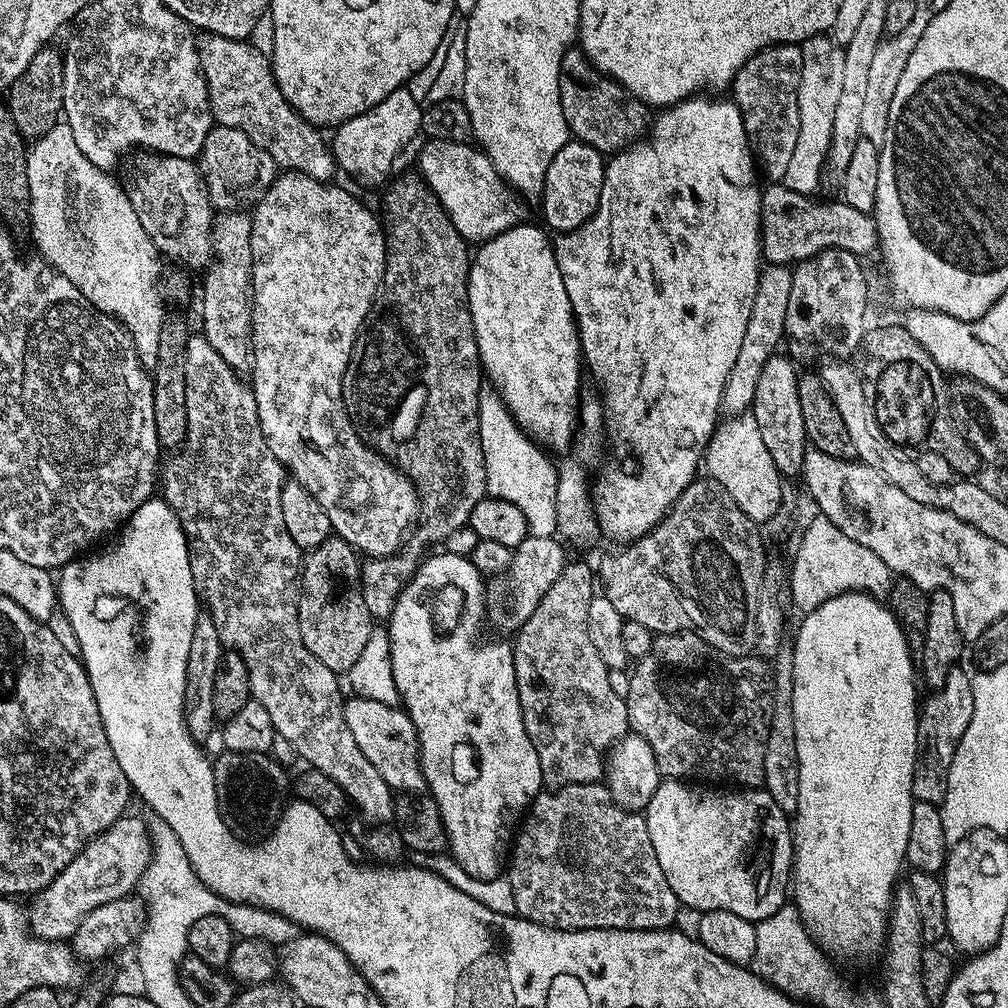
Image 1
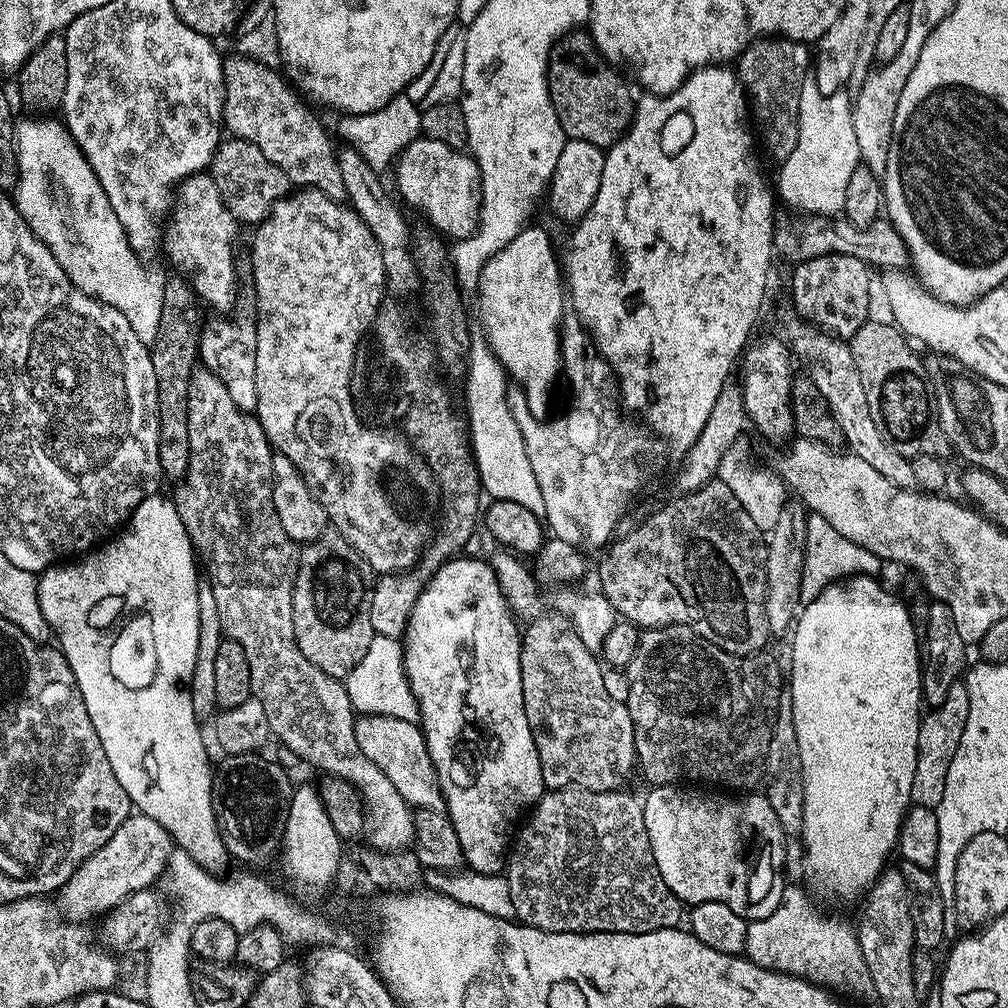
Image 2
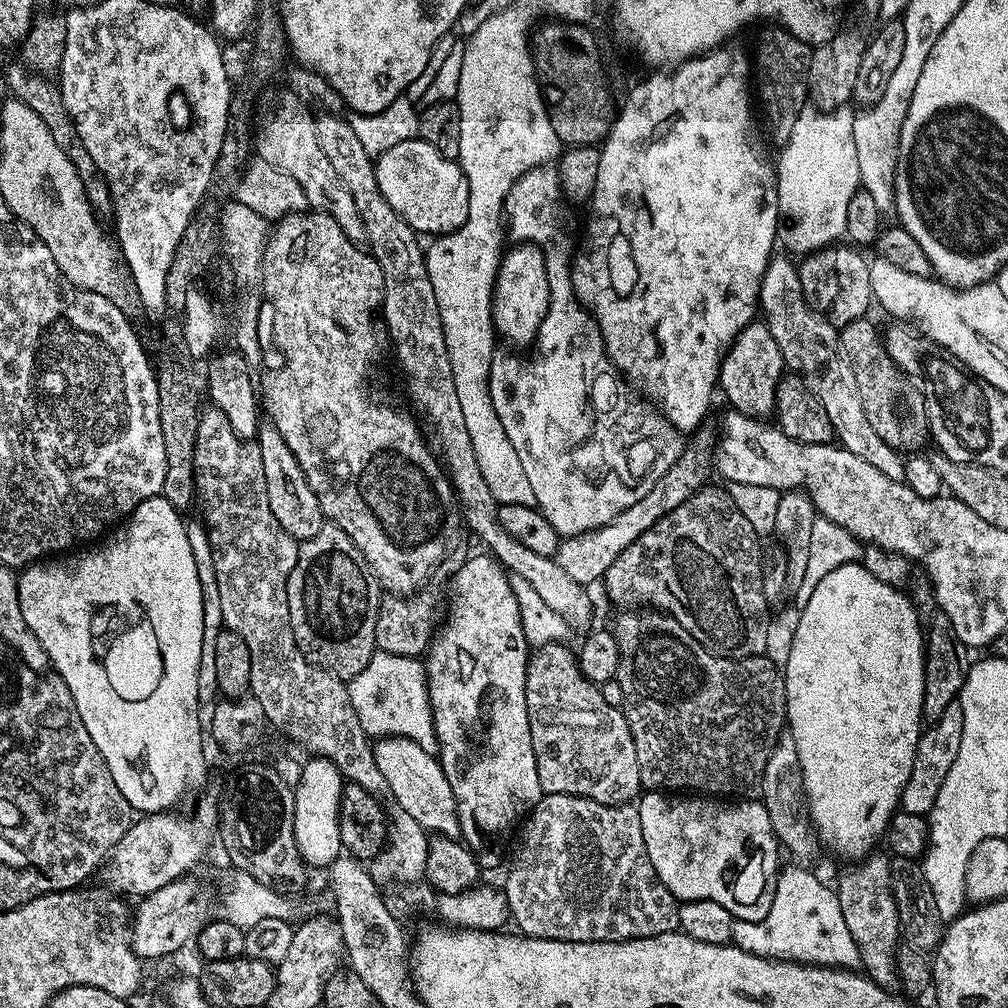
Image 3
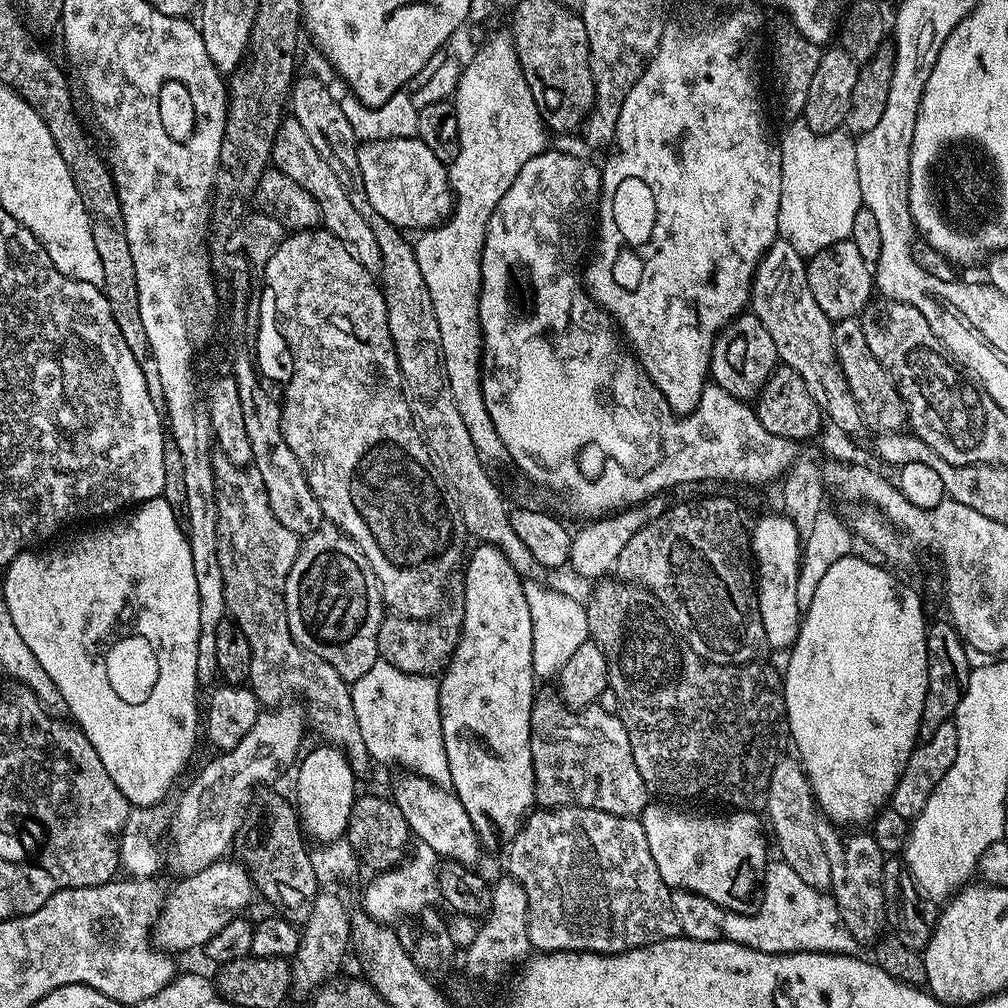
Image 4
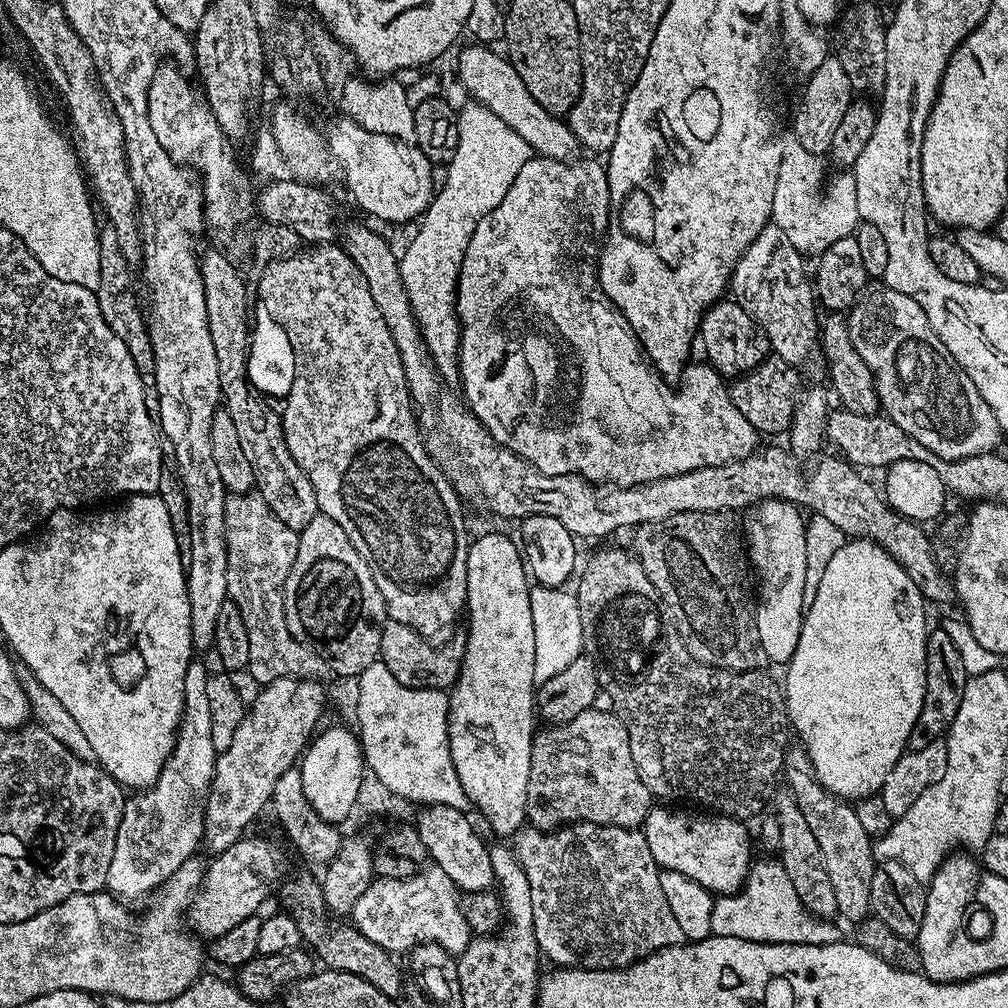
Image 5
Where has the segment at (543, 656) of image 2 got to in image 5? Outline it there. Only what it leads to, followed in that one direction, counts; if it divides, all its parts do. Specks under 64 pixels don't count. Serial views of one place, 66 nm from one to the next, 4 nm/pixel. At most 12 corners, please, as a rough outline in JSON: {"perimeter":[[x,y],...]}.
{"perimeter":[[619,716],[533,735],[526,820],[639,829],[654,806]]}

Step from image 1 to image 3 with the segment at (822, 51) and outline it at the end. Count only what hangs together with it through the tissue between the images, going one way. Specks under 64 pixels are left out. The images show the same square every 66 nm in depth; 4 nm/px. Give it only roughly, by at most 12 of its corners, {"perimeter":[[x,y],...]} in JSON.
{"perimeter":[[851,107],[800,111],[775,161],[787,251],[846,233]]}

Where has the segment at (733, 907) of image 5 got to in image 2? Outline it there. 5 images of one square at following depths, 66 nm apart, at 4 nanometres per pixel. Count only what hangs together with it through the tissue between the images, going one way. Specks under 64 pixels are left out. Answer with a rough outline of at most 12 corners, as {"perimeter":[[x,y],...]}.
{"perimeter":[[785,887],[748,959],[833,993],[876,991],[855,927]]}

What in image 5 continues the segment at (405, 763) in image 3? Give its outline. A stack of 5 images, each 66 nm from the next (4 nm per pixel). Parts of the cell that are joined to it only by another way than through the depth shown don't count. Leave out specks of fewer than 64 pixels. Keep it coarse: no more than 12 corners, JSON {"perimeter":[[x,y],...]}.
{"perimeter":[[433,804],[415,817],[431,863],[461,893],[495,881],[468,816]]}

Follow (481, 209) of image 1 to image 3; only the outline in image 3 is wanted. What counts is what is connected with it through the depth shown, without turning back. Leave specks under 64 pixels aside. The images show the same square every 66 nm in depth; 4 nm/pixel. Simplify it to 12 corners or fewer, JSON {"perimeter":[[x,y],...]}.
{"perimeter":[[430,142],[374,160],[378,190],[417,234],[460,228],[470,190]]}

